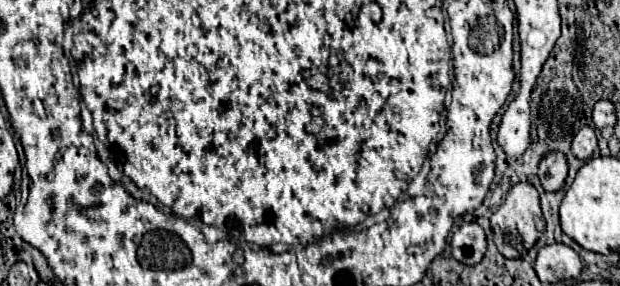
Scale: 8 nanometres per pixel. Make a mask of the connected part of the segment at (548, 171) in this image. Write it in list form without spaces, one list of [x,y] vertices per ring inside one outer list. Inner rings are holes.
[[[550,151],[540,161],[540,183],[546,191],[558,191],[564,185],[564,179],[568,175],[568,163],[566,155],[560,151]]]

